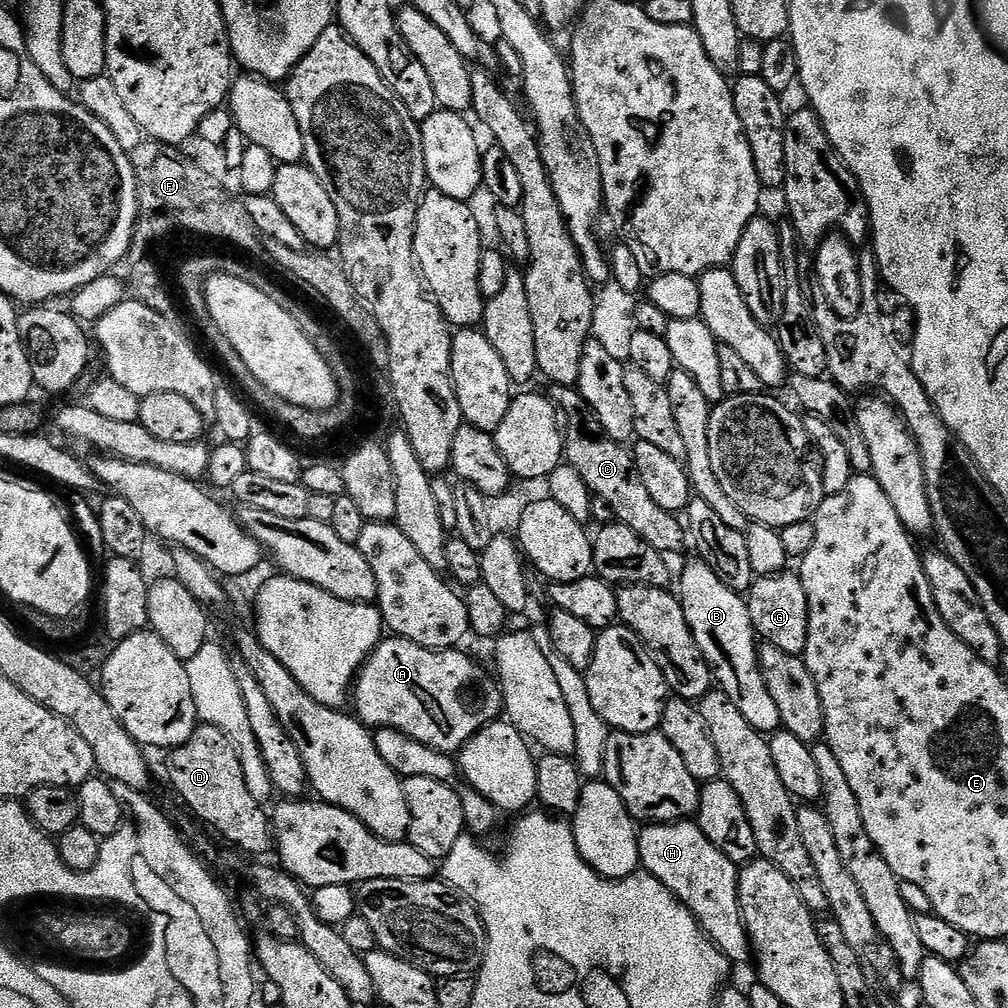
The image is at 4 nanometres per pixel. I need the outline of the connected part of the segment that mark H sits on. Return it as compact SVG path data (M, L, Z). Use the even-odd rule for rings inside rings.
M691 819L676 824L650 824L639 829L636 841L643 871L671 890L692 911L705 936L733 965L749 963L748 932L738 902L738 865Z

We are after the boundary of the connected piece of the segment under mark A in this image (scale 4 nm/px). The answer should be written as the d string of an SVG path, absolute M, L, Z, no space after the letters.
M401 638L381 639L354 681L354 712L360 723L372 730L393 728L440 752L459 753L467 740L474 738L474 734L478 734L487 724L497 723L505 711L499 683L460 651L436 651Z

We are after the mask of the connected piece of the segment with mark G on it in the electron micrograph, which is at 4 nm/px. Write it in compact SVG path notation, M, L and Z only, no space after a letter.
M785 570L774 576L753 579L746 599L757 637L764 644L772 644L786 654L803 657L808 637L808 599L799 575L795 571Z

